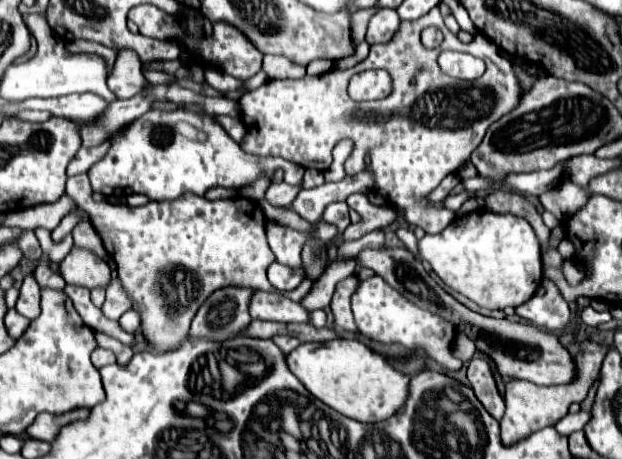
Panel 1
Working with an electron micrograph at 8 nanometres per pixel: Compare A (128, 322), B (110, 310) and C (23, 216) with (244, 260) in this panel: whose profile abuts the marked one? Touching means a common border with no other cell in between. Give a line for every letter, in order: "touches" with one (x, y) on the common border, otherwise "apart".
A: touches (140, 317)
B: touches (127, 291)
C: touches (73, 199)

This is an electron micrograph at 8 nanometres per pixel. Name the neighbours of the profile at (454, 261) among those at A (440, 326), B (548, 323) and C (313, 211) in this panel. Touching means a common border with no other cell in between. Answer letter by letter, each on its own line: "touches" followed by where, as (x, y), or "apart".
A: apart
B: touches (525, 301)
C: apart

